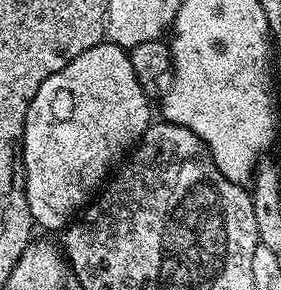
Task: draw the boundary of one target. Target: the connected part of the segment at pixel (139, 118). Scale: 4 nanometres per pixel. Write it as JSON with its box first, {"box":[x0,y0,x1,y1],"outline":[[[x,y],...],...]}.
{"box":[23,41,153,232],"outline":[[[110,41],[98,43],[93,49],[85,49],[81,57],[69,61],[65,69],[53,73],[53,77],[49,77],[45,85],[37,89],[37,97],[33,97],[25,117],[23,160],[27,174],[29,213],[38,226],[40,223],[47,231],[62,232],[77,213],[88,206],[89,200],[104,186],[116,164],[138,144],[151,126],[153,116],[151,103],[147,99],[150,99],[148,92],[144,91],[133,69],[130,54]]]}

